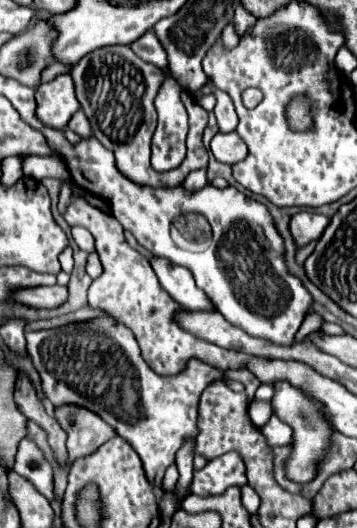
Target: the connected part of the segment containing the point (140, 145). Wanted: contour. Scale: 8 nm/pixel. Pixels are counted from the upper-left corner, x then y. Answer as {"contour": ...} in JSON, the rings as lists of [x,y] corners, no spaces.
{"contour":[[[107,46],[89,52],[89,56],[83,56],[83,60],[79,60],[75,68],[71,68],[71,78],[75,82],[75,96],[81,104],[81,110],[91,122],[93,136],[105,148],[111,148],[119,172],[135,184],[151,188],[177,188],[189,172],[207,168],[209,156],[201,142],[201,134],[207,126],[207,112],[193,102],[193,96],[189,92],[183,92],[183,102],[187,106],[191,126],[187,158],[173,172],[157,172],[151,168],[151,136],[157,124],[153,98],[161,86],[161,70],[155,64],[139,60],[129,46]]]}

